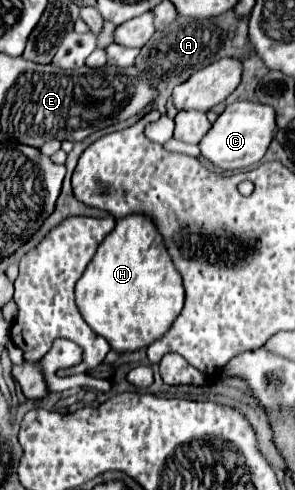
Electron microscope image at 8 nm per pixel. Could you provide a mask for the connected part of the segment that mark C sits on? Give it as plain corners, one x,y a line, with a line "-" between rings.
236,101
224,109
224,113
216,119
212,129
200,141
200,151
206,159
222,169
246,169
258,163
268,145
276,135
276,111
270,105
262,105
258,101

